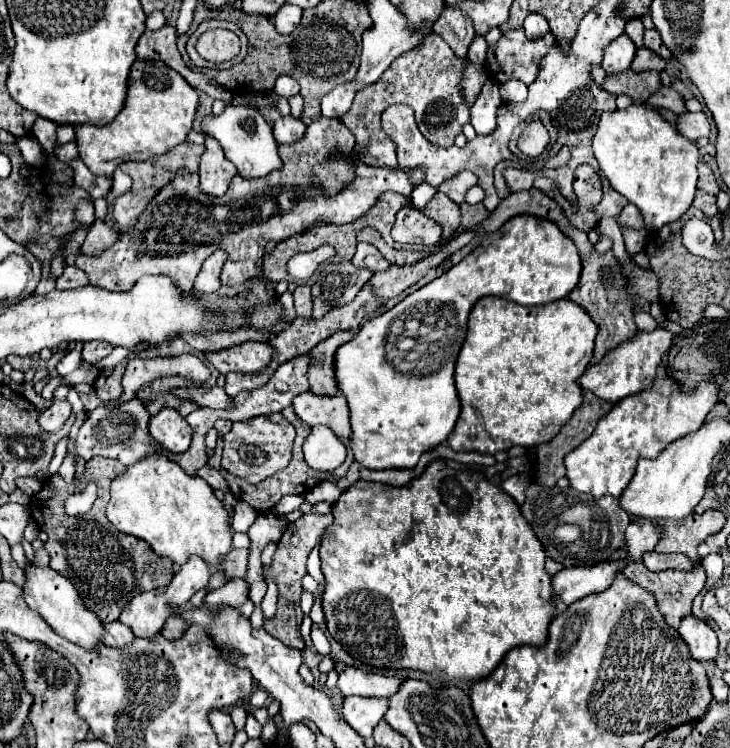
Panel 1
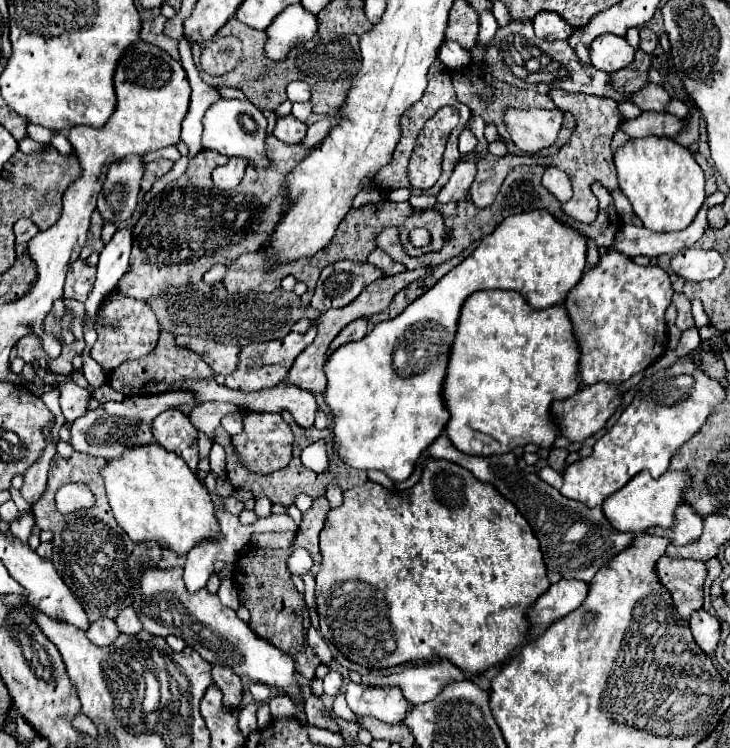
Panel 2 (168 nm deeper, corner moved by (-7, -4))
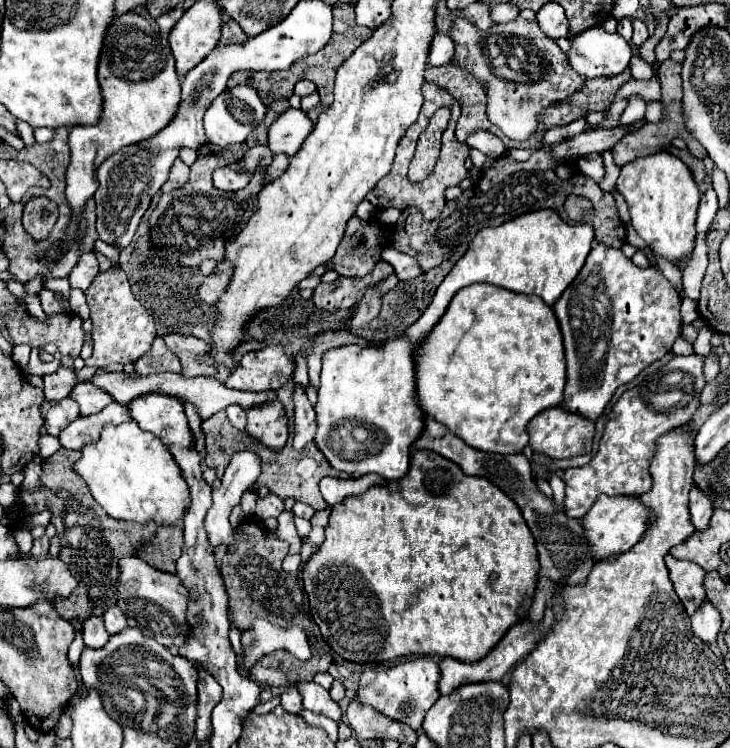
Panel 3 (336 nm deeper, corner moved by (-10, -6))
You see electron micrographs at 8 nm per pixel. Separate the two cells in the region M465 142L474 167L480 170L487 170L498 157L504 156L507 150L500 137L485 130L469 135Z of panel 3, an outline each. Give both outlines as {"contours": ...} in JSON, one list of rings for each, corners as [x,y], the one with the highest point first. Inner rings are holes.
{"contours":[[[[485,130],[469,135],[465,142],[469,148],[478,149],[478,151],[494,158],[494,160],[504,156],[507,150],[500,137]]],[[[469,148],[469,156],[474,163],[474,167],[477,167],[480,170],[487,170],[495,161],[494,158],[488,157],[488,155],[484,155],[484,153],[481,153],[478,149],[474,148]]]]}

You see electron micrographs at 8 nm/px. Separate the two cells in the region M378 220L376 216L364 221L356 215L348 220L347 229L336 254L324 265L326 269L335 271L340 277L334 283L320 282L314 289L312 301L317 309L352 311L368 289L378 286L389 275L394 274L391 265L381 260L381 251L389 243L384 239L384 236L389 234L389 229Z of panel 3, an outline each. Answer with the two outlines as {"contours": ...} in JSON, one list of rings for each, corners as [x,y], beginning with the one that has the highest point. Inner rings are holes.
{"contours":[[[[356,215],[350,218],[336,254],[334,254],[332,260],[328,261],[324,267],[328,270],[335,271],[339,276],[350,278],[364,277],[373,271],[375,265],[381,260],[382,249],[389,243],[384,239],[384,236],[389,234],[389,229],[378,220],[377,216],[368,219],[368,221],[364,221],[364,219],[356,217]]],[[[379,260],[374,270],[360,278],[340,276],[334,283],[321,283],[314,289],[312,301],[317,309],[326,311],[353,310],[368,289],[378,286],[394,274],[390,264]]]]}

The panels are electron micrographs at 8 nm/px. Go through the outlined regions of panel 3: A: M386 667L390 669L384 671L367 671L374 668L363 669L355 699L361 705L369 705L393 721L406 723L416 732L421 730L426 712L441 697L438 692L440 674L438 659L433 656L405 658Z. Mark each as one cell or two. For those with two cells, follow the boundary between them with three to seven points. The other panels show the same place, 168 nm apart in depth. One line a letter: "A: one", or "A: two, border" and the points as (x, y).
A: one

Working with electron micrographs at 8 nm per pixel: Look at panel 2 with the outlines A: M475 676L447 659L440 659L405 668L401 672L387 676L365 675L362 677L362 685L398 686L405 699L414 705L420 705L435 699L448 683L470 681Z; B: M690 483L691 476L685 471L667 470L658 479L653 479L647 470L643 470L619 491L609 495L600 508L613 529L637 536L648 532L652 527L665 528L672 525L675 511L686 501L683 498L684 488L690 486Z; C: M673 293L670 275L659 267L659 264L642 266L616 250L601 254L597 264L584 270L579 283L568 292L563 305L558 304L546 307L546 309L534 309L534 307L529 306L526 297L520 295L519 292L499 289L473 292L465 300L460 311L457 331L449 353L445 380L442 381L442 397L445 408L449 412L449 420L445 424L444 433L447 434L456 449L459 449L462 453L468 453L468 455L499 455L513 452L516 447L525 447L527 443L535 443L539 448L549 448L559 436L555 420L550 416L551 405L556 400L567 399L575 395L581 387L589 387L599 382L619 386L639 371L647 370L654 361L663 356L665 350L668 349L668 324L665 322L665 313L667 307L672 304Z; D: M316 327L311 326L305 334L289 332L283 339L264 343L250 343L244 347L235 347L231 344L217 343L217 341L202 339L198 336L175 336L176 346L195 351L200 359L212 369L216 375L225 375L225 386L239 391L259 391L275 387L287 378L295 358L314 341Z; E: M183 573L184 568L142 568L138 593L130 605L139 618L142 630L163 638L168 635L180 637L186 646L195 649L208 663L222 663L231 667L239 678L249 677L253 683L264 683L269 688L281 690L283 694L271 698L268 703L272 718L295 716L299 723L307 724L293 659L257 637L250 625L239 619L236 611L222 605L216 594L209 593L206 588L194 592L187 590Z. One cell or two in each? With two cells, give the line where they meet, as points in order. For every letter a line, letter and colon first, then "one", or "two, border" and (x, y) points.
A: one
B: one
C: two, border (563, 305), (576, 341), (578, 351), (577, 372), (580, 377), (579, 384), (581, 386)
D: two, border (240, 348), (237, 356), (238, 363), (226, 376)
E: two, border (283, 693), (295, 703), (295, 715)

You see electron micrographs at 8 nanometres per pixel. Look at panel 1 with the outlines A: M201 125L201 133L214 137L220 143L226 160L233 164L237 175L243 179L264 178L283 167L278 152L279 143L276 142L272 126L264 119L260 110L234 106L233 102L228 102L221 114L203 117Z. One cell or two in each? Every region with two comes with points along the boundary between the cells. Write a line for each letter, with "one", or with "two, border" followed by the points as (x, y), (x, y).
A: one

